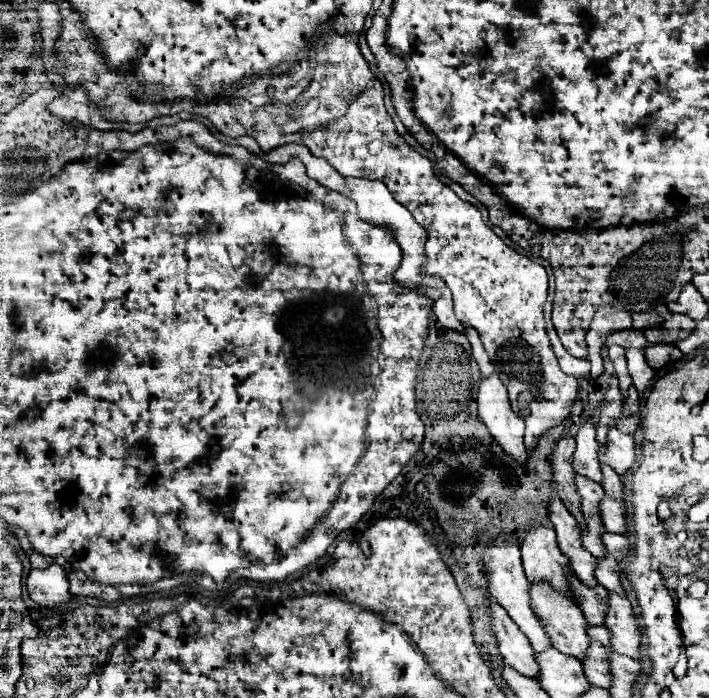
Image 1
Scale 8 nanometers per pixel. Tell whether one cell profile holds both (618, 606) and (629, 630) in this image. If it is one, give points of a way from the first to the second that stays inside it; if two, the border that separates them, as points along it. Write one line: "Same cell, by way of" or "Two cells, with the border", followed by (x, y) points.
Same cell, by way of (623, 618)

